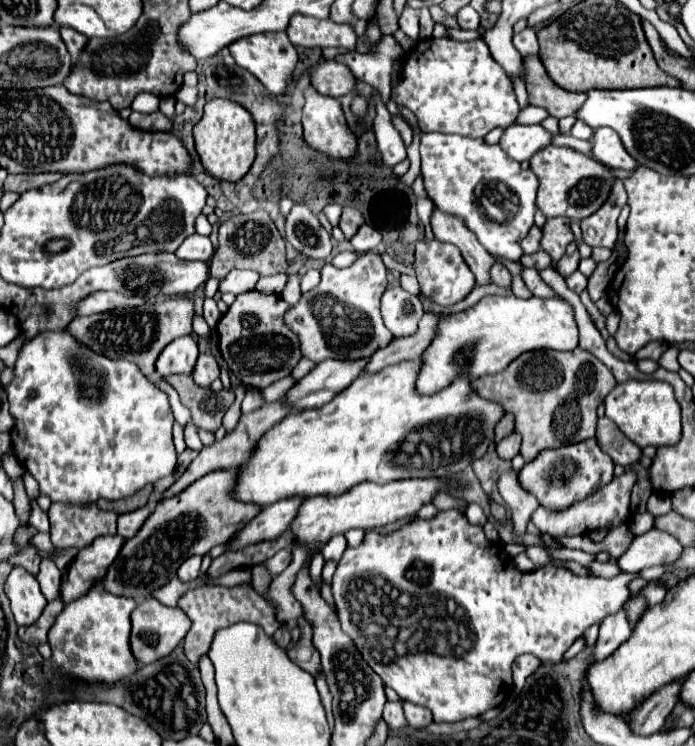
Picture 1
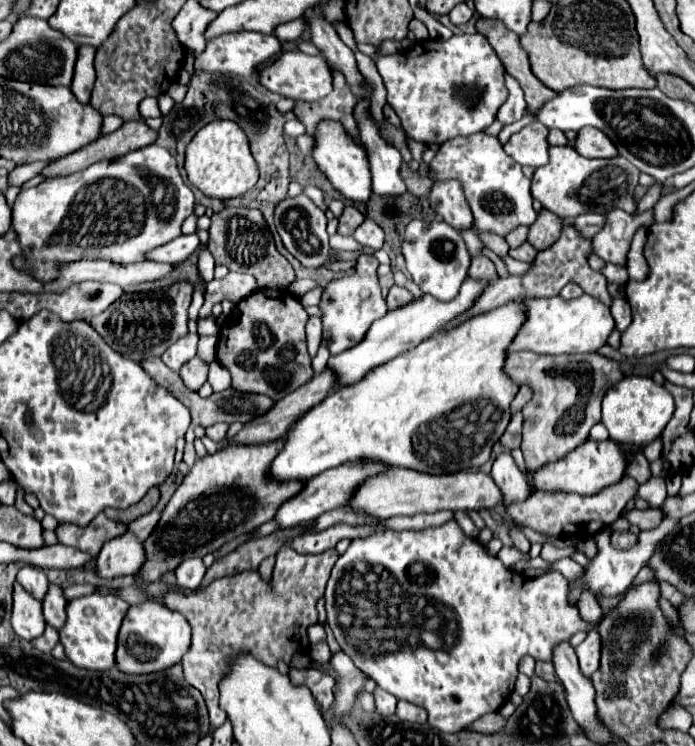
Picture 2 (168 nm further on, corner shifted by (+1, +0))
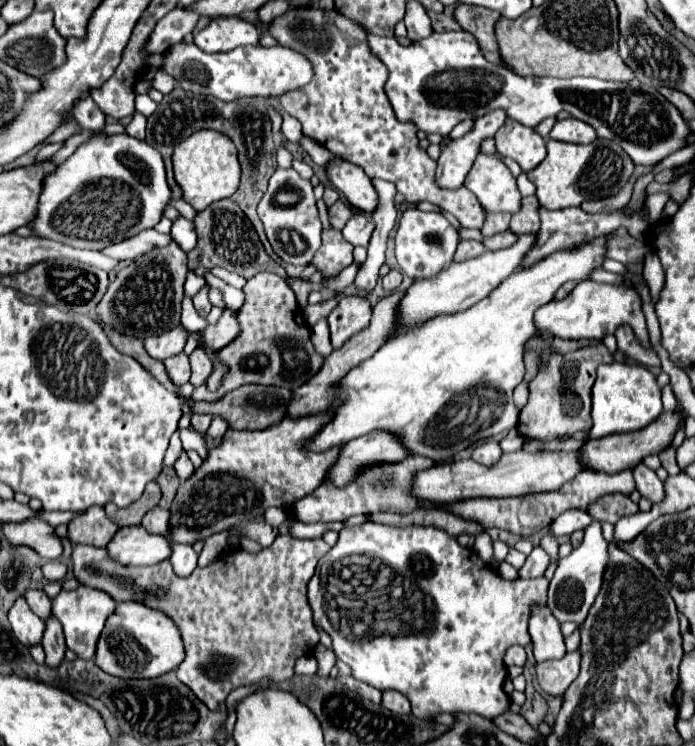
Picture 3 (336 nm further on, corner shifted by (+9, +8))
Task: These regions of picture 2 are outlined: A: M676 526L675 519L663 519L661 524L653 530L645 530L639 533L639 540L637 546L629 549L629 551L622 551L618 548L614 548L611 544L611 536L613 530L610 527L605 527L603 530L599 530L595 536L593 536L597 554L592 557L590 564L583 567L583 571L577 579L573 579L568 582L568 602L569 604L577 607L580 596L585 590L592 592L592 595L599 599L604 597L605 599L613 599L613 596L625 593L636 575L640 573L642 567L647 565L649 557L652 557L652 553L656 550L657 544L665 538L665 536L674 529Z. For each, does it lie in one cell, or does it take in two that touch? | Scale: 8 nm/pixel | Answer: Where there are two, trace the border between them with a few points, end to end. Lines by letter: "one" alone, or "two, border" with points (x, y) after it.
A: one

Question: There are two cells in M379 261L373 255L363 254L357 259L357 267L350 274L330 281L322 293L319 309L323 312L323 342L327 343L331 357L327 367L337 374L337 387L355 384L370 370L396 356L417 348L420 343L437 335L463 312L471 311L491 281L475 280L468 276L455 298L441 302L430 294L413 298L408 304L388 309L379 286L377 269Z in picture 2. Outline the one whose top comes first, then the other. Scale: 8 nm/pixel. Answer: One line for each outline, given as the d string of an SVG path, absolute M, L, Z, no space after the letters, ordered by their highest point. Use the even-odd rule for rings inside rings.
M363 254L357 259L357 267L350 274L341 275L336 280L330 281L322 293L319 309L323 312L323 342L327 343L331 356L359 344L368 333L368 329L376 320L383 318L388 313L388 307L382 296L379 286L377 269L379 261L373 255Z
M468 276L461 285L455 298L450 301L441 302L430 294L423 294L420 298L413 298L408 304L399 305L396 308L388 309L388 313L372 323L368 333L359 344L348 351L341 352L336 356L331 356L327 367L337 374L337 387L348 384L355 384L362 380L370 370L380 366L396 356L417 348L420 343L432 336L437 335L454 319L457 319L463 312L471 311L472 306L478 301L485 288L491 281L475 280Z

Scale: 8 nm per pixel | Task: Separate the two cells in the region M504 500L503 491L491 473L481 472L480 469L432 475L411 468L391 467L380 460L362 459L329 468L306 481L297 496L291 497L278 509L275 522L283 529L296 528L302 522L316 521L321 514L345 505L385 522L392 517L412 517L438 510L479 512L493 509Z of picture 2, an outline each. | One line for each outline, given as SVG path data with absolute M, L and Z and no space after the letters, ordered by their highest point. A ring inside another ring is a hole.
M375 459L349 461L341 464L341 466L336 466L336 468L329 468L329 470L306 481L304 488L297 493L297 496L291 497L278 509L275 522L283 526L283 529L287 529L296 528L302 522L316 521L316 518L321 514L348 505L360 485L379 474L385 474L389 468L391 466L388 466L384 461Z
M391 467L385 474L379 474L360 485L347 506L385 522L392 517L412 517L438 510L479 512L493 509L504 500L503 491L493 480L491 473L481 472L480 469L432 475L411 468Z

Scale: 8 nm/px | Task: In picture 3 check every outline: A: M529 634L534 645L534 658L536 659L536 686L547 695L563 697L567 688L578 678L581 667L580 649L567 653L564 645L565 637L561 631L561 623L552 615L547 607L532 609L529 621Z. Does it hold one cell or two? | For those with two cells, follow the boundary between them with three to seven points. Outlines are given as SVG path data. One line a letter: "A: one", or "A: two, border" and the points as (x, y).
A: two, border (567, 653), (557, 659), (548, 659), (537, 663)

